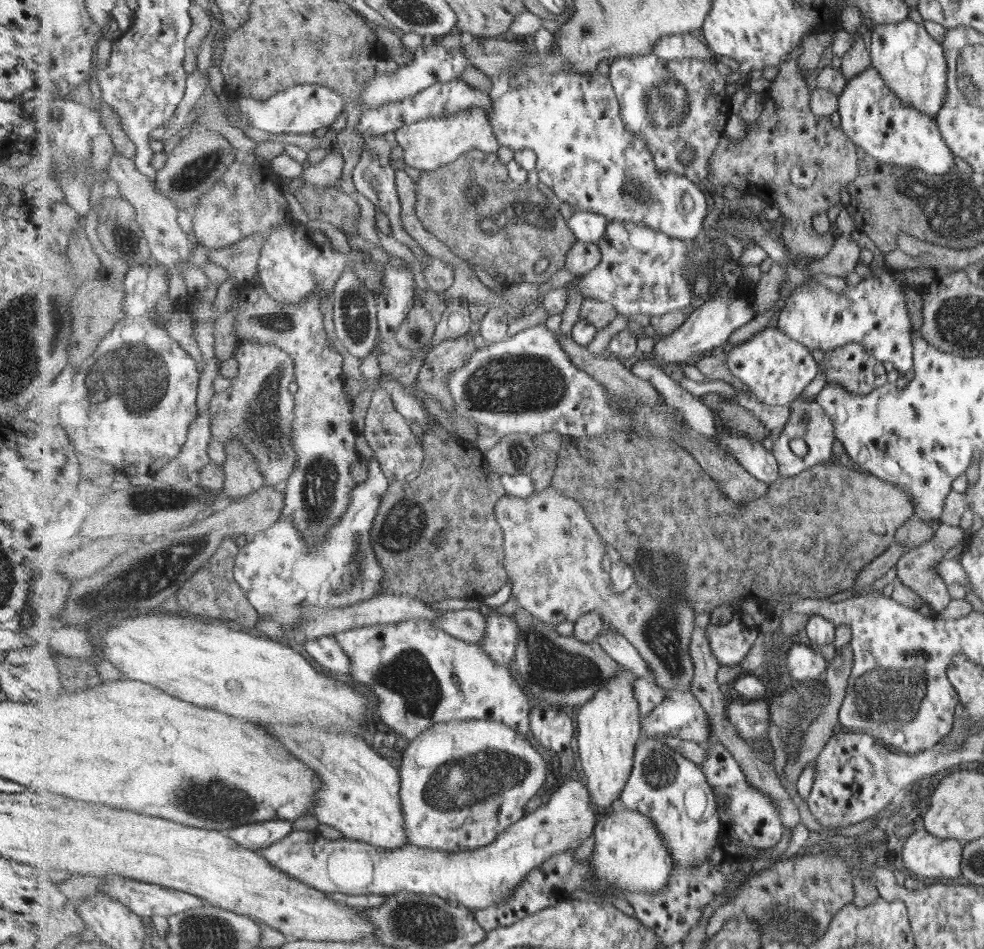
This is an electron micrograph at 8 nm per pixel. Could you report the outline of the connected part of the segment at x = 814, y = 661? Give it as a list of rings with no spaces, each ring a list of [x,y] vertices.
[[[798,641],[790,646],[790,653],[786,654],[787,674],[800,682],[817,682],[821,679],[821,674],[827,674],[829,664],[821,654]]]

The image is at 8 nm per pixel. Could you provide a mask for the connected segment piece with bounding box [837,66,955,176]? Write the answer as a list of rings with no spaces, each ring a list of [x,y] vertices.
[[[874,66],[854,75],[838,99],[837,122],[840,128],[872,158],[900,168],[917,168],[924,176],[955,171],[953,154],[946,146],[936,122],[914,108],[904,106],[883,82],[882,74]]]

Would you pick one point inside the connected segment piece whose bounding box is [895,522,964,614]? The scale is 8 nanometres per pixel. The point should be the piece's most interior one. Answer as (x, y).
(914, 567)

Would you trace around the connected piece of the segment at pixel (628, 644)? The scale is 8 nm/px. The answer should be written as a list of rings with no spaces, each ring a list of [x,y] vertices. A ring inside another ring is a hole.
[[[613,631],[601,632],[596,643],[619,662],[619,665],[637,674],[637,677],[647,676],[647,672],[652,674],[645,658],[625,635]]]

